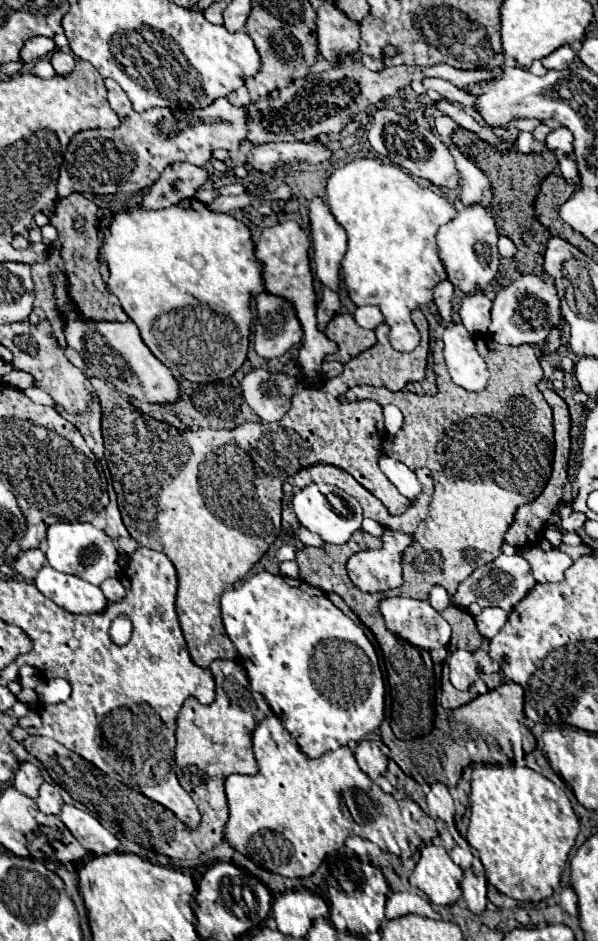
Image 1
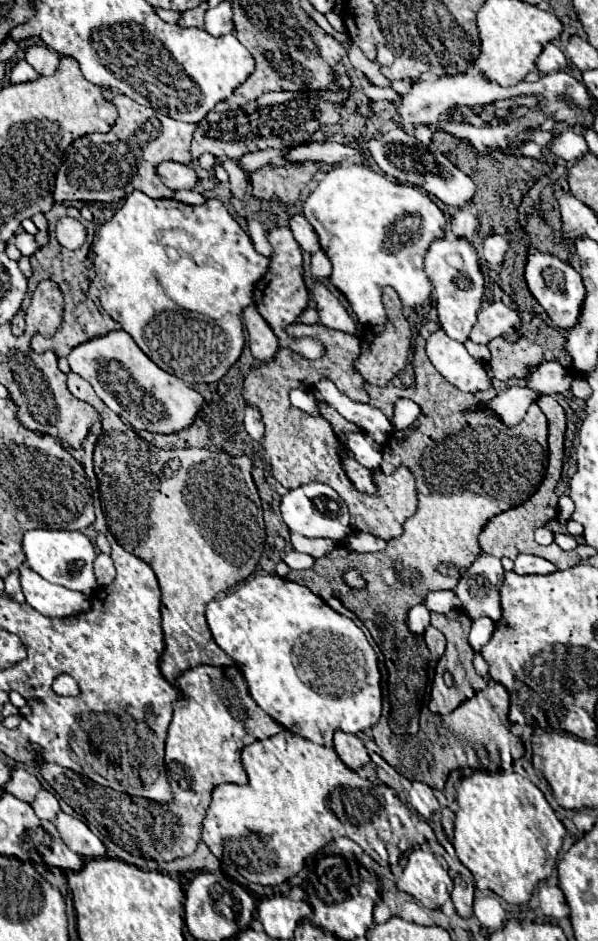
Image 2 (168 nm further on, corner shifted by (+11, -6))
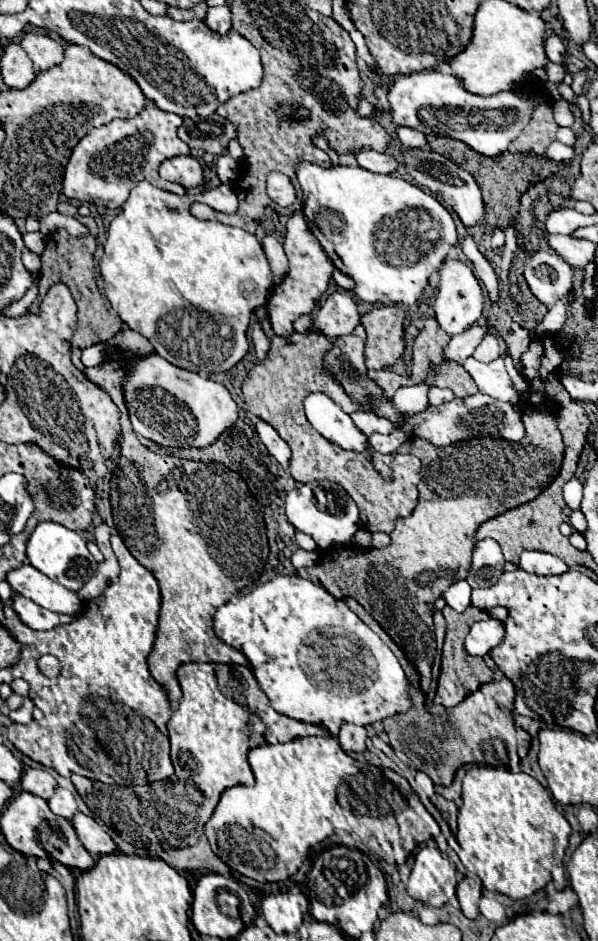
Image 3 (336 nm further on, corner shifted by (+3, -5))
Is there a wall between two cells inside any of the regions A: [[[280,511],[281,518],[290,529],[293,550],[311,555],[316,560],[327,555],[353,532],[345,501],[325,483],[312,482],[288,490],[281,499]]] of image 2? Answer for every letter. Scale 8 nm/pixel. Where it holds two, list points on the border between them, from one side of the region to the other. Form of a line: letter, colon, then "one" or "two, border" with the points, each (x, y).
A: two, border (290, 532), (297, 532), (310, 537), (330, 538), (336, 543)

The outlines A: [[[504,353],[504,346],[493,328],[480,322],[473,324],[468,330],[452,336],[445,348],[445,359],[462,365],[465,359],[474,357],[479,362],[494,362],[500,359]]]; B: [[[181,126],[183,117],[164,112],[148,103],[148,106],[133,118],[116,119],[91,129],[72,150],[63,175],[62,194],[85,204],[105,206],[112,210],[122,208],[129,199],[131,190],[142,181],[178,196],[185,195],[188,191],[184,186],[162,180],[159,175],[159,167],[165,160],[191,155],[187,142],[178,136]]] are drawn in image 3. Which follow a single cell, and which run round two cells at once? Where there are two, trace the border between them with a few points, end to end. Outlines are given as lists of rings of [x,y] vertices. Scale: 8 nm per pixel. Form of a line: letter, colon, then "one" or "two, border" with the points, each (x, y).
A: two, border (488, 327), (480, 344), (472, 353), (473, 356)
B: one

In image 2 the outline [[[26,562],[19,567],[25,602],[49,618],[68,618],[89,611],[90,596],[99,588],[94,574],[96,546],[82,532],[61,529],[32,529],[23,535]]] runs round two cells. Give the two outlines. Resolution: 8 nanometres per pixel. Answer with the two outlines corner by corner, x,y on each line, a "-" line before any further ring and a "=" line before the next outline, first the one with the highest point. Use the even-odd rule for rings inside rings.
32,529
23,535
23,553
26,566
43,579
84,595
93,596
99,588
94,574
96,546
82,532
61,529
=
26,564
19,567
19,579
25,602
45,617
68,618
91,607
90,596
50,583

